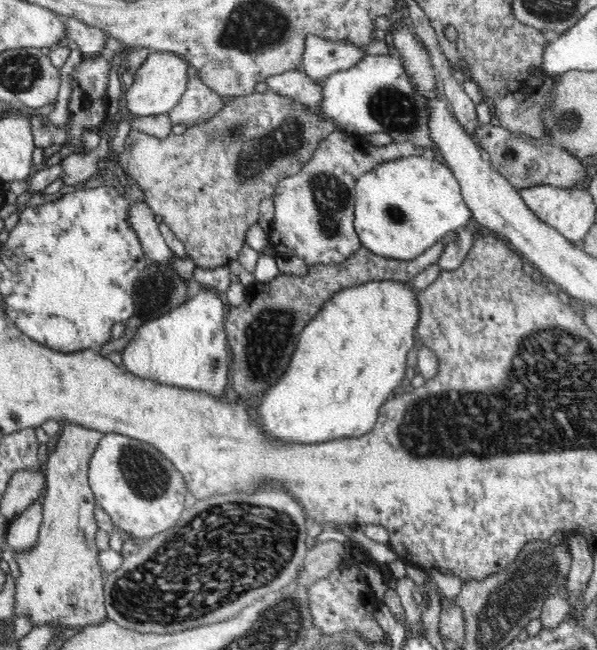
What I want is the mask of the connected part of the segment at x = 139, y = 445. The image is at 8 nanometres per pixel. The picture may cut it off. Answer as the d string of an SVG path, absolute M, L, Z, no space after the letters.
M104 434L102 442L98 444L98 448L94 450L94 454L90 458L88 480L90 480L90 488L94 490L96 502L110 514L110 518L116 522L116 526L134 534L142 542L150 540L152 536L156 536L160 532L174 528L176 522L180 520L182 512L186 510L186 506L184 506L186 494L190 494L182 472L158 448L154 448L146 442L128 438L128 436L120 436L120 434Z

